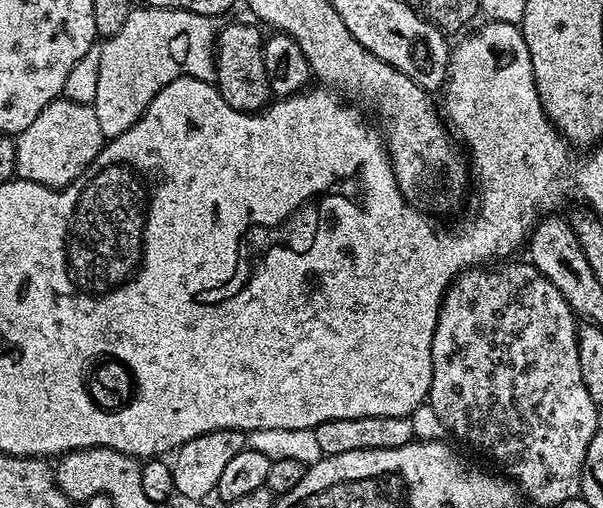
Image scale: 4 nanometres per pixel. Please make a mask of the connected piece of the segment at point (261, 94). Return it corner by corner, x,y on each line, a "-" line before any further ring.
255,23
252,24
228,24
222,28
216,46
214,83
222,98
226,98
234,110
260,114
268,107
273,95
264,61
265,37
260,36
261,29

